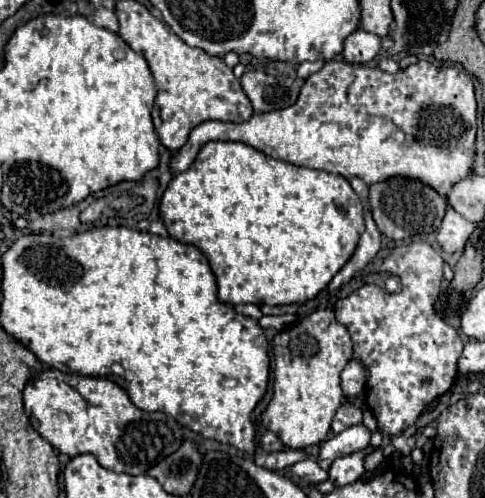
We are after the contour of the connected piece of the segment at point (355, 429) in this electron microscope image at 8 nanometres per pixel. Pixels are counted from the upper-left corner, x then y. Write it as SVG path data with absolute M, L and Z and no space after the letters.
M357 424L357 426L351 426L347 430L343 430L341 434L329 438L327 442L321 444L321 454L319 454L319 460L317 464L323 468L323 470L329 470L331 462L339 456L347 456L347 454L353 454L357 450L363 450L369 446L369 440L371 440L371 430L363 424Z

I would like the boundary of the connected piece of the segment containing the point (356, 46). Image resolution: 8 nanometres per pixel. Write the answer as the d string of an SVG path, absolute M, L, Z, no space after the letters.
M359 28L345 40L343 56L351 64L367 64L367 62L371 62L377 56L379 50L381 50L379 36Z

